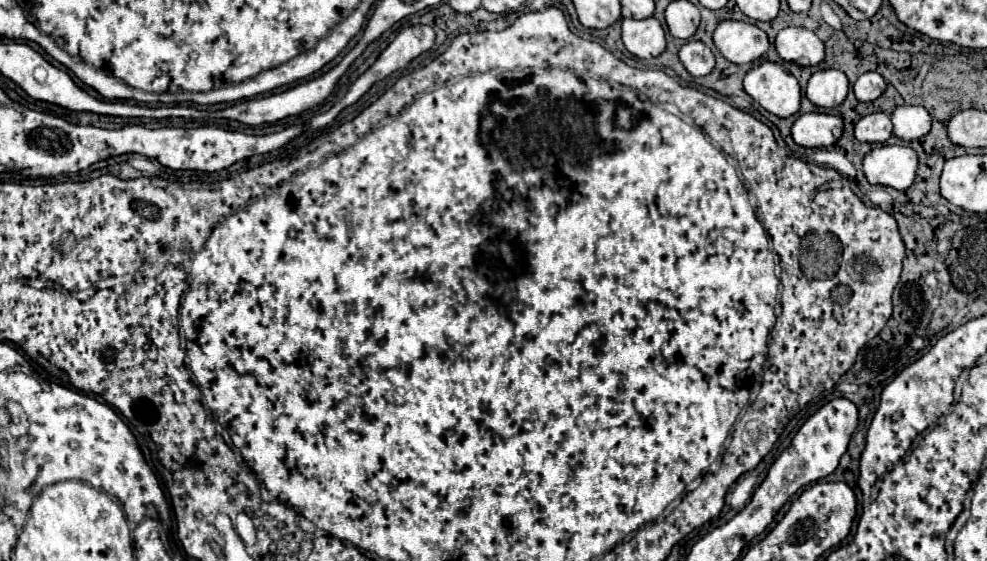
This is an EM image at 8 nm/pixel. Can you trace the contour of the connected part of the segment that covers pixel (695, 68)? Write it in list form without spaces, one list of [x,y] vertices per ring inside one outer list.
[[[688,41],[680,47],[678,57],[686,71],[694,77],[704,77],[714,69],[714,55],[712,51],[700,41]]]

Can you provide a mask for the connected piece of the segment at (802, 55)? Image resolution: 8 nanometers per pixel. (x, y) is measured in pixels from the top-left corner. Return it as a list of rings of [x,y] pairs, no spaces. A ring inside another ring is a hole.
[[[786,27],[776,35],[776,51],[780,59],[802,67],[818,65],[824,59],[824,45],[816,33],[800,27]]]

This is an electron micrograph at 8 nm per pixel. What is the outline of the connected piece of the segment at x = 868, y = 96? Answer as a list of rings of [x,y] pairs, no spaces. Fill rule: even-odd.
[[[864,73],[856,79],[852,89],[858,101],[874,101],[884,93],[886,81],[878,73]]]

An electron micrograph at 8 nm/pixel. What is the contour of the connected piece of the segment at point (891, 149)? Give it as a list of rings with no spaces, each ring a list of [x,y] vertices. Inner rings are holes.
[[[882,145],[866,153],[864,173],[872,185],[886,185],[904,191],[912,185],[918,167],[918,155],[910,147]]]

